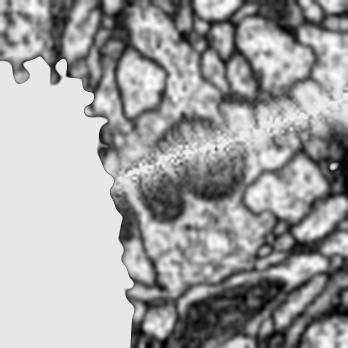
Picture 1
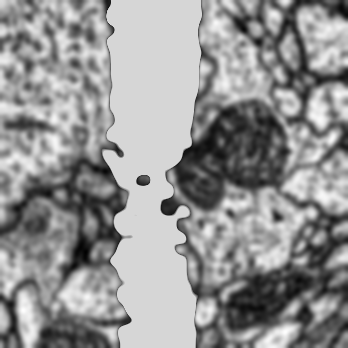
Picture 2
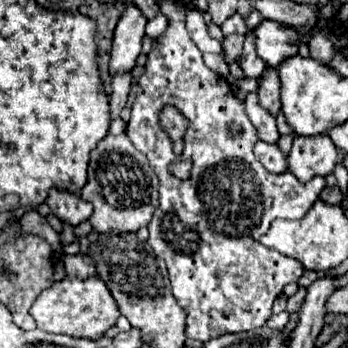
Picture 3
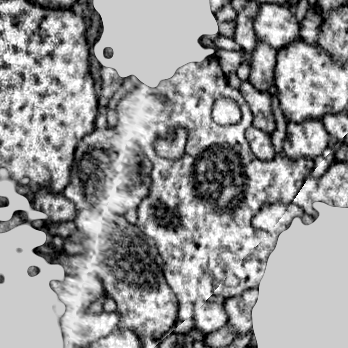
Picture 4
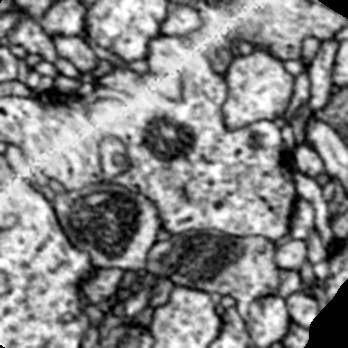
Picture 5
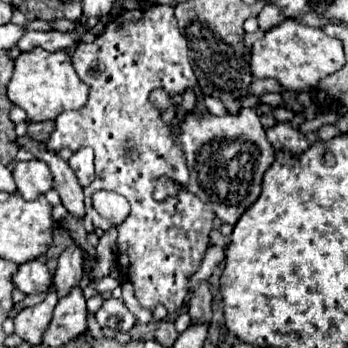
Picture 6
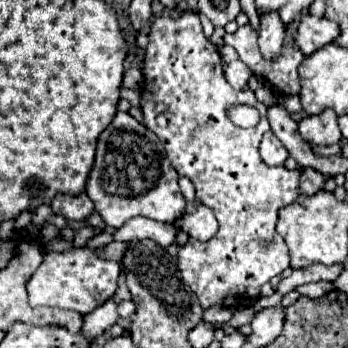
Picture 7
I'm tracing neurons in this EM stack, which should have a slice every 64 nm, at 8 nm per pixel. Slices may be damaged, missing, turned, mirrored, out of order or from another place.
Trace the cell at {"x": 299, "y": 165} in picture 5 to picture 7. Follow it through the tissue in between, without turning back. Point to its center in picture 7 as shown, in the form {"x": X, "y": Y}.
{"x": 267, "y": 326}

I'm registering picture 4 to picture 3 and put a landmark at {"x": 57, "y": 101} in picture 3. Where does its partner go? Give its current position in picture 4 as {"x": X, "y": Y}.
{"x": 42, "y": 95}

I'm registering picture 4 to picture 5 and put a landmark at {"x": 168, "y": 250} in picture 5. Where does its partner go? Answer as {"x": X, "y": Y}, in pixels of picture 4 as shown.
{"x": 120, "y": 233}

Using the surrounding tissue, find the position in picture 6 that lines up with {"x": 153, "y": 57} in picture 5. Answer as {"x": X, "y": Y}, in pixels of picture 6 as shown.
{"x": 41, "y": 189}

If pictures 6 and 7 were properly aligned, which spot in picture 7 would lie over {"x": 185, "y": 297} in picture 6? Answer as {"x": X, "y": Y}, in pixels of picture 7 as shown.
{"x": 154, "y": 30}

